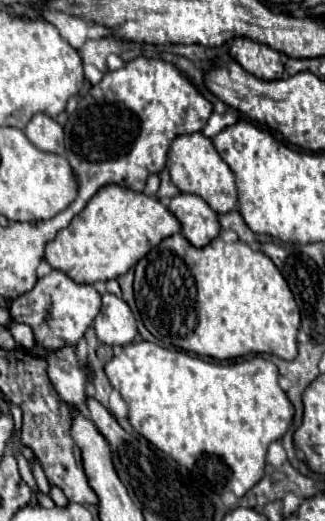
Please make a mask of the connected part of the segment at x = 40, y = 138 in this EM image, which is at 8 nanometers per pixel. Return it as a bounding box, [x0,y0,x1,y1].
[25,113,65,153]

